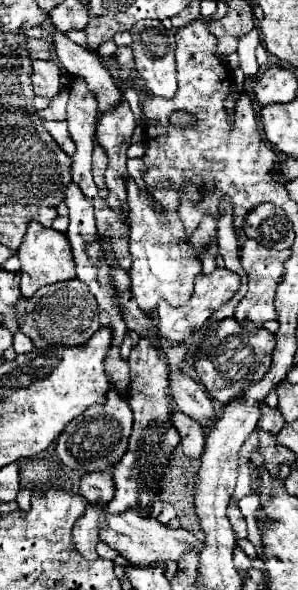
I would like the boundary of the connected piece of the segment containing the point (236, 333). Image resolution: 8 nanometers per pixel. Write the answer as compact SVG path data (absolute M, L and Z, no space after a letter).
M225 318L223 322L207 326L203 338L195 342L193 366L199 382L205 386L209 396L221 404L227 404L233 398L241 396L243 388L259 382L267 374L273 348L275 336L265 328L251 326L251 322L241 324L235 318Z

